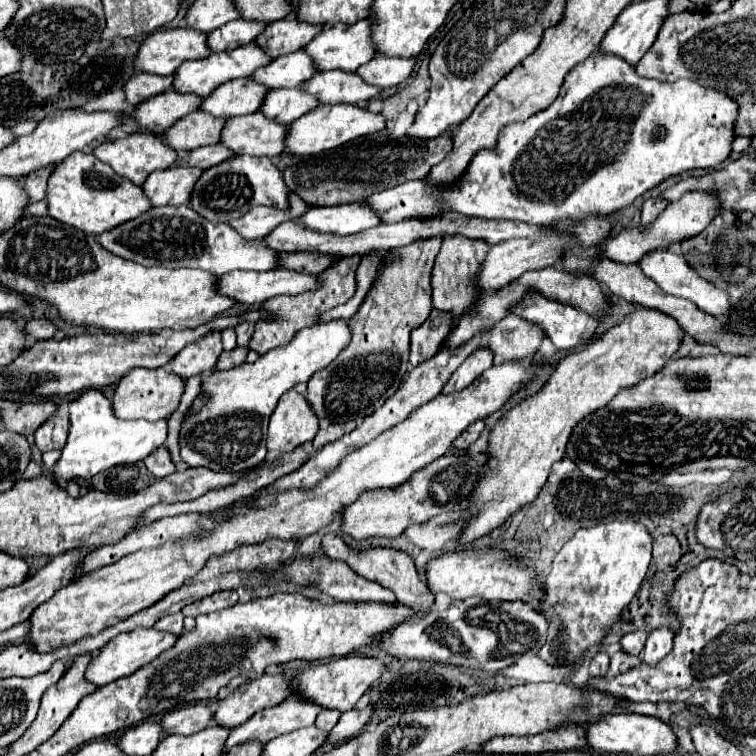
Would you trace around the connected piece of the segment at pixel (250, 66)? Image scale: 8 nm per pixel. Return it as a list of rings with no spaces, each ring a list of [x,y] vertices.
[[[256,42],[246,44],[246,46],[240,46],[240,48],[232,50],[232,52],[212,52],[208,58],[184,62],[184,64],[176,70],[174,88],[176,88],[176,90],[182,90],[182,92],[196,92],[196,94],[202,94],[202,98],[206,98],[208,94],[212,94],[212,92],[214,92],[218,86],[222,86],[224,82],[234,80],[234,78],[252,76],[258,68],[268,66],[270,62],[272,62],[272,58],[270,58]]]

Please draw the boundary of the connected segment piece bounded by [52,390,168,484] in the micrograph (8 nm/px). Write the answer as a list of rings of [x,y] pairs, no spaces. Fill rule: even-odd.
[[[88,390],[70,404],[70,434],[62,450],[60,460],[54,466],[52,480],[58,484],[72,480],[90,480],[102,470],[118,464],[130,464],[144,460],[152,450],[166,442],[168,420],[146,422],[146,420],[118,420],[110,400],[98,390]]]

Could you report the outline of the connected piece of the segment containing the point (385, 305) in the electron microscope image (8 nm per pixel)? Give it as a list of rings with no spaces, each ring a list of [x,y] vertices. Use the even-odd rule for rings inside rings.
[[[430,238],[430,242],[418,242],[418,246],[394,250],[394,254],[402,254],[402,258],[390,262],[390,266],[376,276],[376,284],[368,292],[364,304],[348,320],[352,332],[350,344],[324,370],[308,380],[306,398],[318,418],[328,422],[362,420],[400,388],[408,364],[410,332],[418,328],[432,310],[430,276],[440,242],[440,238]]]

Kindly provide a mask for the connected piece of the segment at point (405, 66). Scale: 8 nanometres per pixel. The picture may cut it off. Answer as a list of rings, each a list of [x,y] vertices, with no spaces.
[[[376,56],[366,66],[360,66],[356,74],[360,74],[366,82],[380,86],[380,88],[392,88],[400,82],[408,80],[414,70],[416,60],[414,58],[390,58],[390,56]]]

